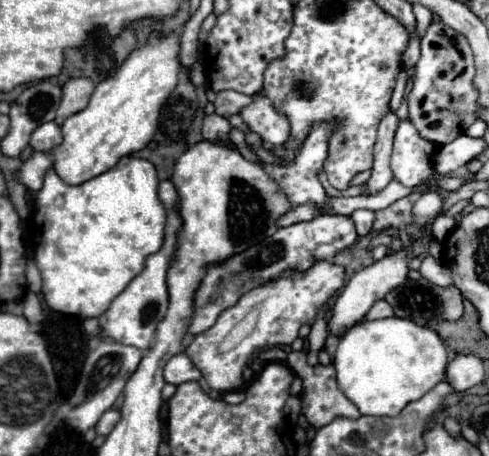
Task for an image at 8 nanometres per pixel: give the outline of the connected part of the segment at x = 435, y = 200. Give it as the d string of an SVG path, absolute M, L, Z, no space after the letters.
M427 191L421 195L421 199L415 203L413 207L413 215L415 215L415 225L423 227L425 233L429 235L429 223L437 217L439 209L441 209L441 197L437 191Z

